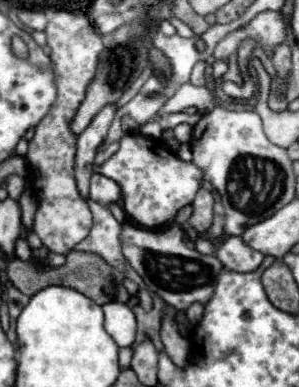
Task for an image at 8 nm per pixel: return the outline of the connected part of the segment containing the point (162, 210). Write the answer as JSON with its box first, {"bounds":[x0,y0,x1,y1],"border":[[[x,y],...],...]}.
{"bounds":[93,134,203,228],"border":[[[125,134],[119,150],[103,166],[93,166],[93,170],[121,186],[123,210],[143,228],[161,228],[171,222],[185,204],[193,202],[203,182],[203,172],[193,162],[179,160],[161,140],[141,134]]]}

